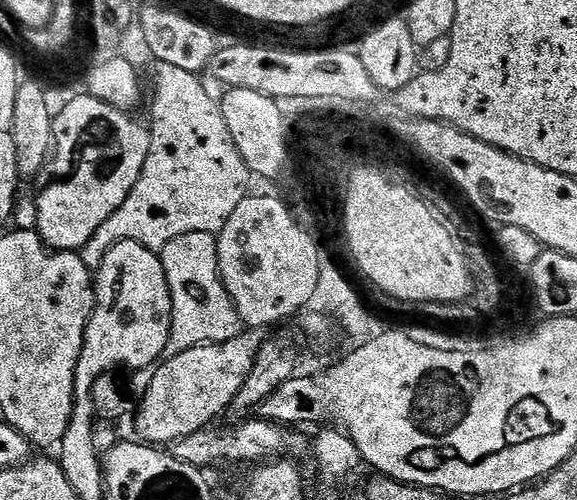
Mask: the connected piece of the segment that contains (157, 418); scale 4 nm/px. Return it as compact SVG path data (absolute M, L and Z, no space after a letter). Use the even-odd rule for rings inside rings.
M239 335L223 345L201 345L175 357L166 357L153 370L154 378L151 379L150 386L146 389L146 398L142 401L142 410L138 413L138 433L142 436L139 438L154 447L170 447L173 441L193 438L196 431L213 426L214 420L230 404L233 406L237 402L238 392L244 387L246 377L254 367L255 358L255 346L250 346L246 335Z

